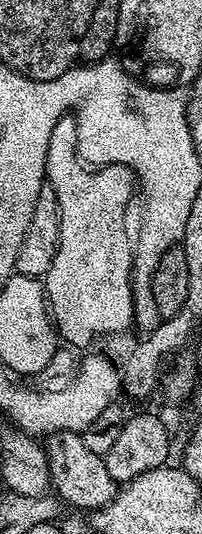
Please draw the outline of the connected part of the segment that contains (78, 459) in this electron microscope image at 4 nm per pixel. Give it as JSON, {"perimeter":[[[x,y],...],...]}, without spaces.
{"perimeter":[[[53,431],[43,440],[42,446],[48,458],[48,468],[52,478],[51,490],[61,500],[64,498],[70,506],[77,507],[85,513],[91,513],[116,498],[117,483],[112,480],[110,473],[106,473],[103,458],[90,453],[83,434],[75,431]]]}

